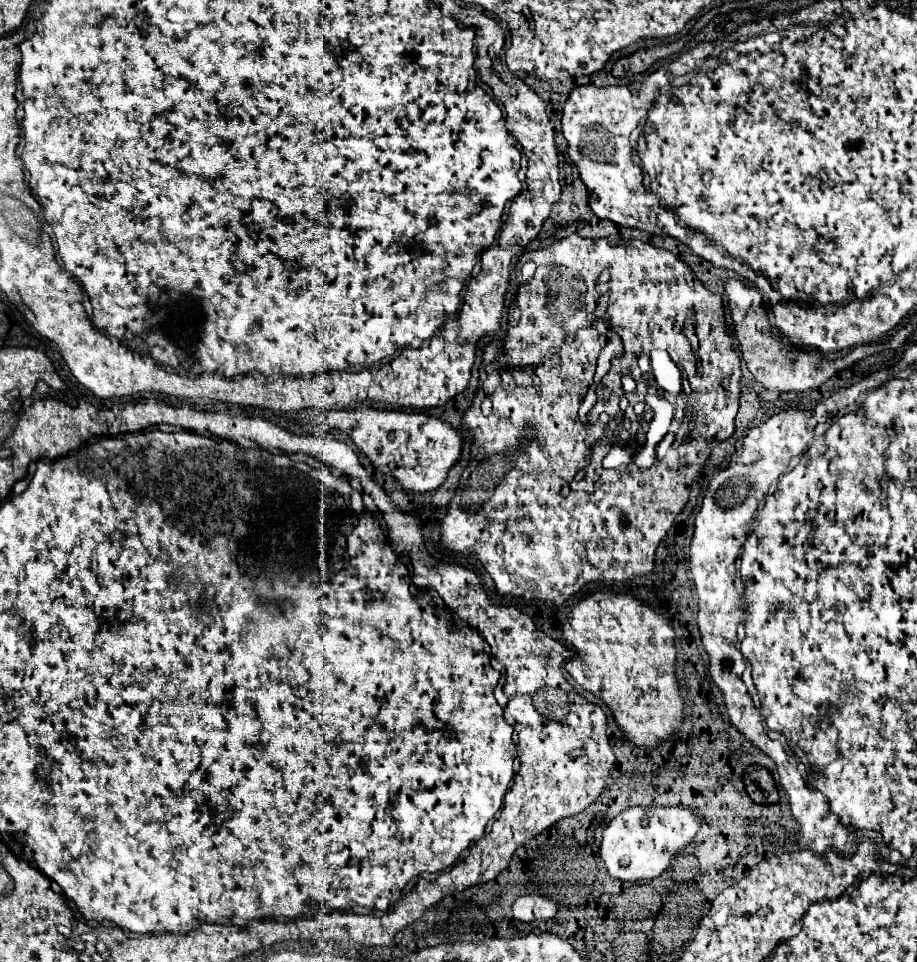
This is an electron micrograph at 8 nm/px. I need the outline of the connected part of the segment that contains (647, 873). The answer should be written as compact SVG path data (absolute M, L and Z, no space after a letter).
M628 807L620 811L604 829L600 857L614 879L642 881L658 877L674 853L684 849L696 835L702 817L682 807Z

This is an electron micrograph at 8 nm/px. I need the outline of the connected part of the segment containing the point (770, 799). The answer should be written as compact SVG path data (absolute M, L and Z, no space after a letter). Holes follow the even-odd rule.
M750 765L746 771L744 771L744 787L746 787L746 793L756 801L756 803L778 803L778 791L776 791L776 785L774 785L774 779L770 775L768 769L760 767L760 765ZM762 791L768 791L768 795L762 795Z

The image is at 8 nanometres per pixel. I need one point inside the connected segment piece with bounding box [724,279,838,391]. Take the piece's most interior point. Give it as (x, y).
(775, 365)

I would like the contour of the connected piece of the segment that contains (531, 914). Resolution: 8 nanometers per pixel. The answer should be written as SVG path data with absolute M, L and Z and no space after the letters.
M524 895L524 897L518 897L514 901L512 911L514 911L516 919L532 923L532 921L552 919L558 913L558 907L548 897L542 897L542 895Z

